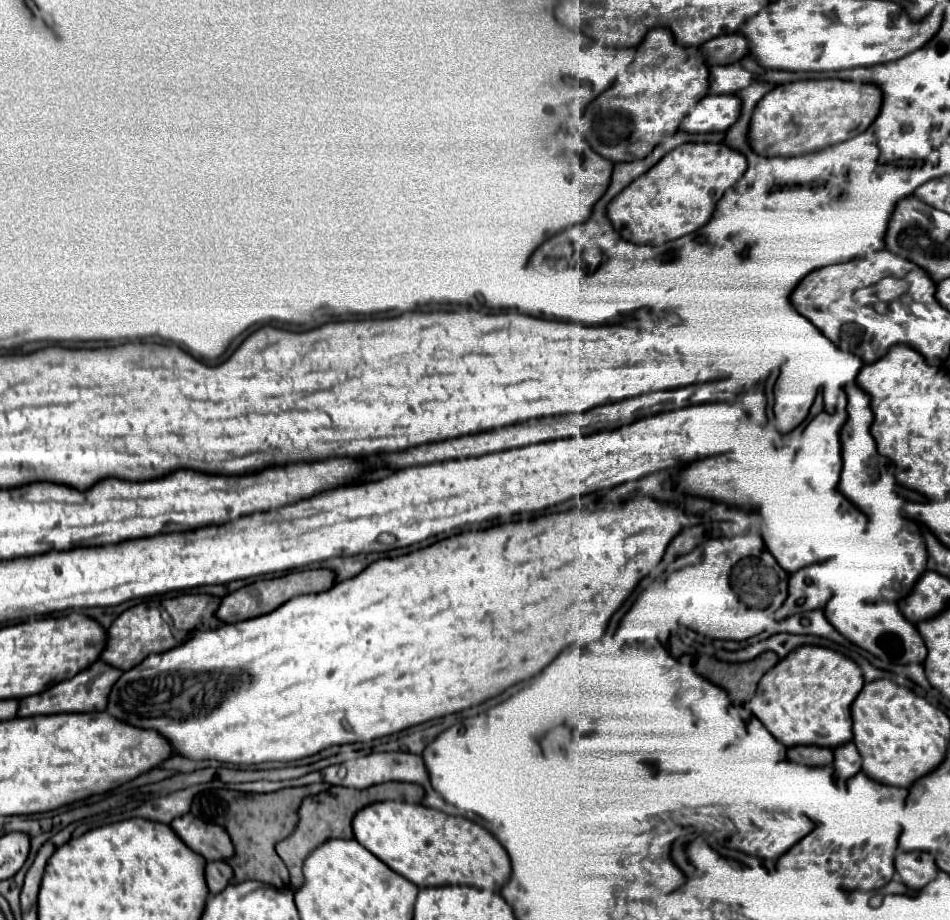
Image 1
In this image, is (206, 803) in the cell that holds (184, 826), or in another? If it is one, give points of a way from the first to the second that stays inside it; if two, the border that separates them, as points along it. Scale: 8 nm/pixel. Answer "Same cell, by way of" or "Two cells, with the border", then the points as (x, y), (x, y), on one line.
Two cells, with the border (190, 812), (207, 823), (216, 823), (226, 828), (229, 832), (235, 848), (235, 854), (234, 857), (226, 861)

